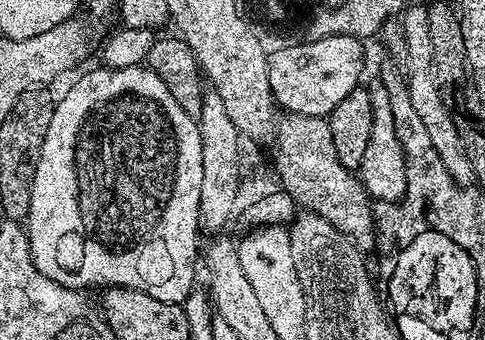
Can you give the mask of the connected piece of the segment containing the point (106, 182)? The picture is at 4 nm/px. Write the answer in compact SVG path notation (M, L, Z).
M147 66L127 67L126 69L99 69L100 71L92 71L89 75L84 75L64 96L59 96L56 108L54 109L54 117L50 121L50 129L46 129L46 141L42 141L42 153L38 157L38 165L34 173L34 185L32 186L32 196L30 197L30 209L26 220L26 230L28 233L28 248L32 254L32 260L38 270L50 281L54 281L60 287L70 287L73 289L88 289L84 287L100 287L99 289L107 289L109 287L129 287L130 289L138 289L142 293L146 293L150 297L158 297L158 301L170 301L171 303L183 304L184 299L192 290L192 262L196 259L196 234L201 234L200 226L200 198L202 197L202 139L200 137L199 122L193 116L186 113L186 109L182 109L182 105L178 105L178 101L174 101L174 97L170 97L170 89L166 89L166 85L162 85L162 77L158 77L155 73L148 70Z

